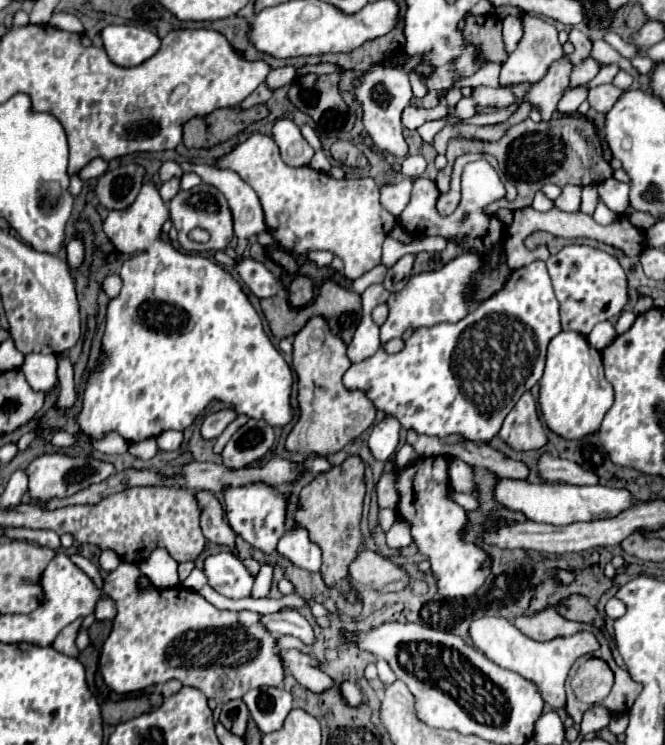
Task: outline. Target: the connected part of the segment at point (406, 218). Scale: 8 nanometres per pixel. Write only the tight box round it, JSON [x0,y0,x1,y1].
[400,160,506,266]

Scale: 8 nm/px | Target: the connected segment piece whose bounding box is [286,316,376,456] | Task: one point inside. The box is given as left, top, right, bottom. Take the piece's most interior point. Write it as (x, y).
(332, 415)

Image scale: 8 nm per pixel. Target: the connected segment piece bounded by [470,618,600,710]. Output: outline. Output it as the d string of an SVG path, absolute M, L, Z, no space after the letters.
M476 618L470 626L470 638L474 646L486 654L488 660L498 664L500 668L512 670L520 674L522 678L534 682L534 686L540 690L540 696L544 702L548 702L552 708L564 708L566 706L566 674L572 668L572 664L584 656L592 654L600 644L596 642L596 636L592 632L576 632L568 638L552 638L548 642L536 642L528 636L524 636L512 622L506 618Z

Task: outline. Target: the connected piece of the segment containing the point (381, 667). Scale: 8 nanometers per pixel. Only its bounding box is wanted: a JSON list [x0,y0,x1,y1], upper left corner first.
[376,660,394,684]

